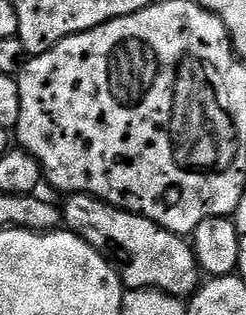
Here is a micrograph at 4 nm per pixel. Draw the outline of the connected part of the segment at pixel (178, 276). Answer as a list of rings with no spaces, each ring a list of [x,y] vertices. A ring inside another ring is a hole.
[[[68,194],[61,202],[61,222],[114,266],[127,290],[160,290],[186,299],[201,282],[201,271],[186,237],[161,228],[140,214],[108,206],[92,194]]]

